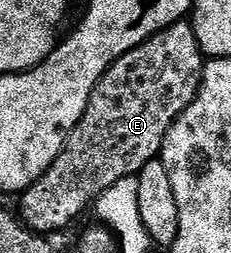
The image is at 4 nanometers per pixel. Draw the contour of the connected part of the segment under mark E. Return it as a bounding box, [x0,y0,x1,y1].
[21,20,204,236]

